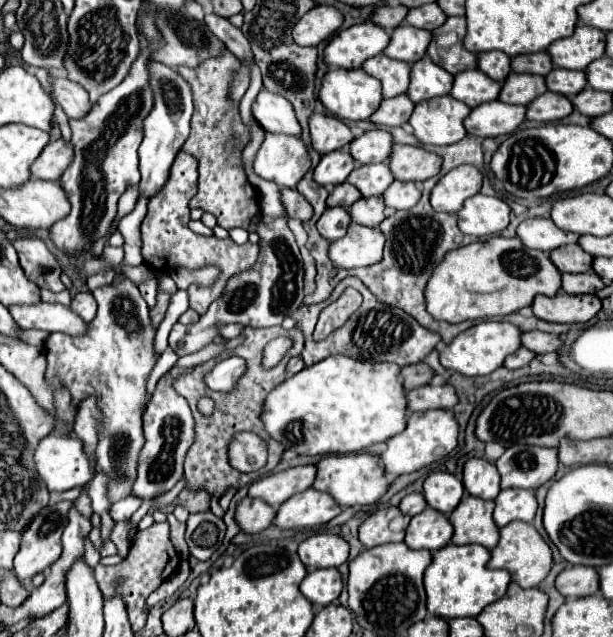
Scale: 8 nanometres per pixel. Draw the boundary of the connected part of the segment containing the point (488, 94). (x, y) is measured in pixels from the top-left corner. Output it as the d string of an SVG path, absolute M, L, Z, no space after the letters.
M468 69L454 77L454 85L450 95L458 101L464 101L468 107L478 107L482 103L498 99L500 83L486 77L480 69Z

